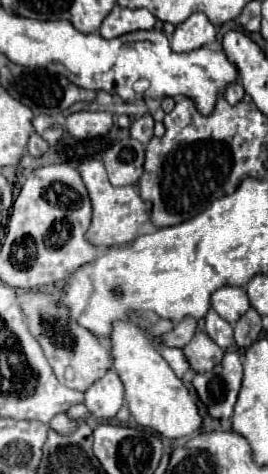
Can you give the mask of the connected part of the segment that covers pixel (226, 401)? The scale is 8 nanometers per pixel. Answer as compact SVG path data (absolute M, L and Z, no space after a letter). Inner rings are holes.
M227 351L223 361L213 367L209 373L197 373L193 385L199 393L199 399L207 405L209 415L217 419L229 419L241 389L243 365L237 351Z

